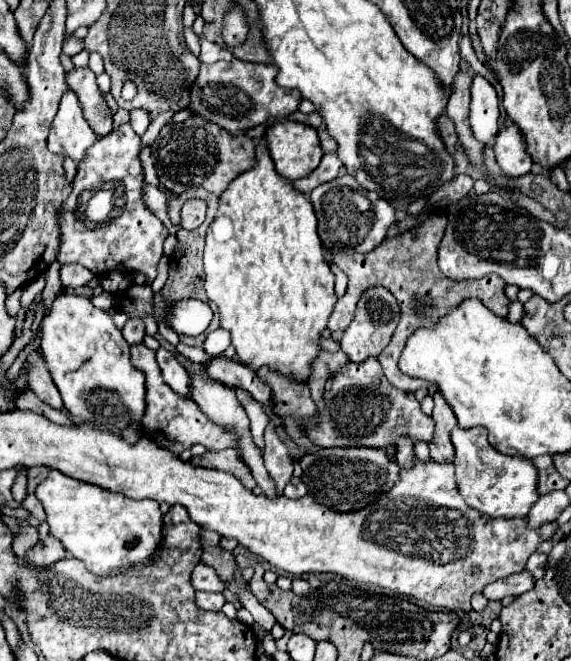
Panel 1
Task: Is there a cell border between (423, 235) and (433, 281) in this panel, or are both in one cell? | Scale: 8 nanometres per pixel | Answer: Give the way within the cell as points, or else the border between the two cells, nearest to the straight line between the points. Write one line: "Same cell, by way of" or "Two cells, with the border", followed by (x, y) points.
Same cell, by way of (417, 258)

